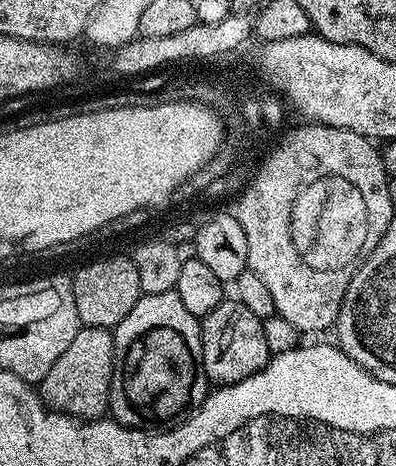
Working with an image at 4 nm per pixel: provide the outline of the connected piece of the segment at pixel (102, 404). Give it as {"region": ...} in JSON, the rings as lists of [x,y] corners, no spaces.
{"region":[[[80,326],[69,349],[57,357],[37,390],[53,411],[64,411],[74,419],[101,419],[108,414],[115,364],[115,336],[105,327]]]}

